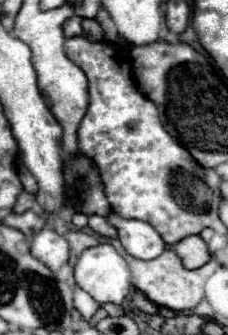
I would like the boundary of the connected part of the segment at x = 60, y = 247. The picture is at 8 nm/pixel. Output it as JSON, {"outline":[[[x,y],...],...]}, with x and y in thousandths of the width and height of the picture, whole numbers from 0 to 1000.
{"outline":[[[184,684],[140,713],[140,755],[184,779],[219,809],[254,809],[272,791],[298,785],[298,725],[272,701]]]}

